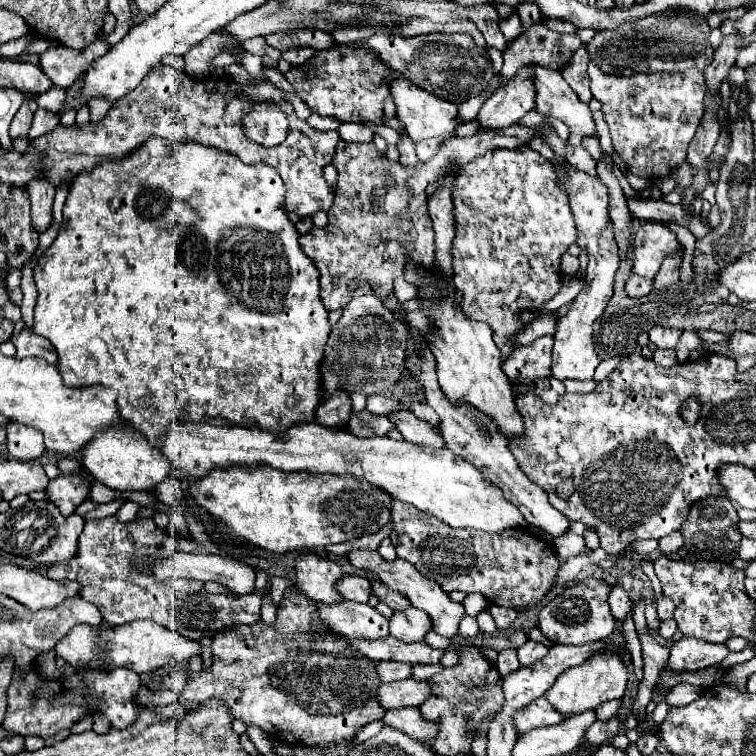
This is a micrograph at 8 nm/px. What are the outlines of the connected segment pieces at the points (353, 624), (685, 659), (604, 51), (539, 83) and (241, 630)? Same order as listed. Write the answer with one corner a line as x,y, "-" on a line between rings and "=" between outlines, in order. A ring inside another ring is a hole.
343,600
337,606
321,606
321,618
349,640
379,640
389,636
389,620
373,606
=
681,638
673,644
669,662
665,664
667,670
673,672
693,672
693,670
703,670
713,664
719,664
725,656
729,654
729,648
701,642
695,638
=
651,14
639,20
623,22
623,26
617,26
613,30
599,30
591,42
587,42
587,52
593,64
597,64
601,70
617,76
631,76
639,72
681,72
687,68
699,68
703,70
713,60
713,48
709,44
709,24
705,18
693,18
693,16
663,16
663,14
=
535,64
529,66
529,68
533,72
533,82
535,82
535,90
537,90
535,110
545,114
545,116
551,116
551,118
557,118
557,120
565,122
569,126
569,140
567,140
569,144
577,146
577,144
581,144
583,138
599,138
589,106
583,104
577,98
577,94
571,90
571,86
563,80
561,72
559,70
551,70
551,68
543,68
543,66
535,66
=
291,586
291,588
287,588
285,590
285,594
283,594
283,600
281,600
281,604
279,604
279,610
277,610
277,624
275,626
265,626
261,620
257,622
257,624
253,624
253,626
231,626
231,628
223,628
223,630
219,630
219,634
213,638
213,666
211,666
211,670
201,670
197,676
193,676
189,682
187,682
187,686
185,686
185,708
187,710
195,710
197,708
197,704
201,706
201,704
205,704
207,700
211,700
211,698
217,698
217,700
221,700
225,706
227,706
227,710
229,710
229,714
233,716
233,718
239,718
239,720
243,720
247,726
249,724
253,724
253,726
259,726
261,730
265,730
269,736
271,736
271,740
281,740
281,742
285,742
285,744
307,744
307,746
311,746
311,744
319,744
319,746
323,746
323,744
331,744
331,742
339,742
339,740
345,740
345,738
353,738
365,724
369,724
369,722
373,722
373,720
381,720
383,716
385,716
385,708
379,704
379,700
377,700
377,688
381,686
381,680
379,680
379,674
377,674
377,670
375,670
375,662
373,660
369,660
369,658
365,658
359,650
353,650
351,646
349,646
349,642
347,640
343,640
341,636
337,636
337,634
333,634
331,630
329,630
329,626
319,618
319,612
317,612
317,602
313,602
311,598
307,598
297,586
-
309,632
319,632
321,634
321,638
311,638
309,636

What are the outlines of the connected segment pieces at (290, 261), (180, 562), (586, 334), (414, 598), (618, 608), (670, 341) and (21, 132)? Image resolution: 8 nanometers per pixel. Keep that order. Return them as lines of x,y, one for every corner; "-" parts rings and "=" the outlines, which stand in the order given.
149,138
145,146
133,152
129,158
101,164
89,174
81,174
69,188
69,196
63,208
63,226
55,242
41,256
35,266
37,284
37,306
33,332
47,338
59,358
59,372
65,386
81,388
101,384
119,392
119,414
129,420
147,442
161,450
167,440
169,426
179,422
207,422
207,416
215,420
213,424
237,424
247,428
269,430
271,434
285,432
291,426
315,422
315,410
321,404
321,372
319,362
323,348
327,344
331,326
327,320
327,310
319,296
319,274
311,258
305,258
299,248
299,232
287,214
281,210
285,198
285,186
281,176
265,164
245,164
233,154
197,146
181,144
173,146
161,138
=
177,552
171,558
159,558
157,564
153,564
153,574
159,580
167,578
191,578
191,580
201,580
201,582
219,582
225,588
229,588
235,594
251,594
255,590
255,570
253,566
233,560
233,558
221,558
221,556
199,556
199,554
183,554
=
567,166
567,178
559,180
561,188
567,192
571,210
577,222
577,244
587,252
587,280
585,288
571,302
571,310
557,322
555,346
553,346
553,364
551,376
557,380
591,380
595,368
599,366
599,358
593,350
593,322
603,314
609,298
613,296
613,280
619,268
619,248
613,238
613,224
609,218
609,192
607,186
599,178
589,178
589,174
581,174
581,170
573,170
=
351,550
345,554
345,558
355,566
355,568
363,568
373,572
385,586
389,586
391,590
397,590
401,594
405,594
411,604
415,608
425,610
431,618
433,618
433,630
445,638
453,638
457,634
457,626
461,622
461,618
465,616
465,610
461,604
451,602
447,592
441,590
441,586
437,586
437,582
433,582
431,578
425,578
413,564
405,562
403,558
395,558
395,560
385,560
377,550
=
613,584
611,592
609,592
609,608
611,608
611,614
615,616
617,622
623,622
625,614
629,612
629,606
631,606
629,594
619,584
=
653,326
649,330
649,338
657,348
675,348
681,332
673,328
663,328
663,326
=
25,92
25,102
21,104
21,108
17,110
13,122
11,122
11,138
17,138
17,136
27,136
29,134
29,128
31,128
31,120
33,120
33,114
37,110
37,102
33,98
33,94
27,94

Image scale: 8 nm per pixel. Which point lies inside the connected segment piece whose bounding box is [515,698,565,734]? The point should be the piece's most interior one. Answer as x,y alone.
538,713

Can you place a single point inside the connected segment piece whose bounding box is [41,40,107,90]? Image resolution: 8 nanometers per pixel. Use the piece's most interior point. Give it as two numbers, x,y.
64,66

